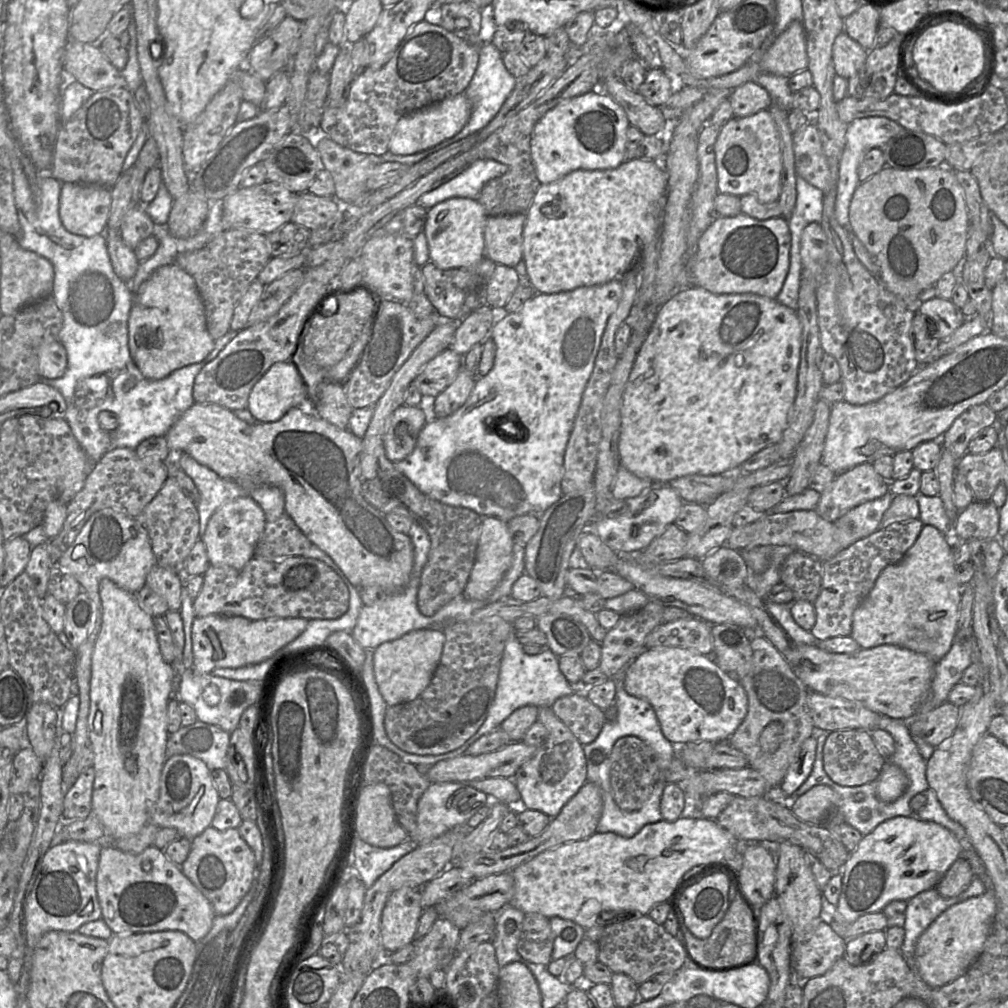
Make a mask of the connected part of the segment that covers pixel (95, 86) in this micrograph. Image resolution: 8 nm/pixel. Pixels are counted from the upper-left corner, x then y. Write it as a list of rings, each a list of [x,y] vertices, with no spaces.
[[[70,42],[64,54],[65,73],[94,92],[121,87],[128,89],[120,70],[114,67],[97,43]]]

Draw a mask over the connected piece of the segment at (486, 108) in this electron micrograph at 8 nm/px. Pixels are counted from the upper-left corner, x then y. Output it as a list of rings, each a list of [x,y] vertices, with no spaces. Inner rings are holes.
[[[492,43],[483,44],[479,48],[479,61],[477,69],[469,86],[464,92],[467,99],[471,103],[471,114],[468,122],[461,129],[461,131],[438,145],[415,154],[395,155],[388,151],[384,155],[380,156],[382,161],[399,162],[407,166],[412,166],[440,149],[443,149],[465,137],[478,133],[497,115],[500,108],[515,88],[516,80],[517,79],[506,69],[502,60],[502,53]]]

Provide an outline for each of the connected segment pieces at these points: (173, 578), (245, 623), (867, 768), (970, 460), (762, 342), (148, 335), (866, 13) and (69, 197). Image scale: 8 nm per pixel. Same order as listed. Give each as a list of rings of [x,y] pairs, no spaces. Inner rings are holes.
[[[156,564],[147,575],[146,585],[166,600],[170,611],[180,611],[184,587],[182,576]]]
[[[208,615],[195,617],[192,626],[193,670],[211,674],[218,668],[239,668],[271,658],[296,639],[307,627],[303,618],[250,620],[242,616]]]
[[[862,729],[832,731],[826,741],[824,754],[826,771],[842,786],[860,786],[876,780],[887,762],[887,758],[877,748],[870,731]]]
[[[995,446],[986,453],[971,454],[965,453],[956,464],[956,472],[964,475],[974,498],[977,501],[990,501],[996,487],[1002,483],[1005,463],[1001,449]]]
[[[694,286],[677,289],[656,313],[645,341],[637,353],[625,387],[618,441],[620,466],[640,478],[650,479],[655,485],[666,485],[671,480],[687,475],[715,476],[740,473],[740,466],[747,459],[762,449],[777,444],[782,438],[796,396],[801,334],[801,323],[796,310],[778,303],[776,299],[751,293],[716,295]]]
[[[175,263],[158,268],[136,291],[128,331],[130,355],[142,375],[151,380],[163,379],[175,370],[202,362],[215,347],[195,280]]]
[[[864,3],[844,19],[844,32],[858,42],[864,49],[875,47],[875,37],[880,25],[880,10]]]
[[[63,183],[59,216],[64,228],[75,235],[93,237],[107,229],[111,188],[96,184]]]

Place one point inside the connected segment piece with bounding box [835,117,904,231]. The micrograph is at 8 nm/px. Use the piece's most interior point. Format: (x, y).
(863, 134)

